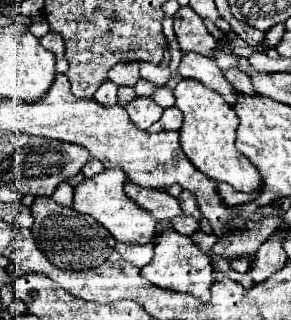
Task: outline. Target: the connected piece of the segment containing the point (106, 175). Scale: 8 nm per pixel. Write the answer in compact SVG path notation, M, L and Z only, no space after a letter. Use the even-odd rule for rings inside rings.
M119 167L113 169L105 169L99 175L95 175L93 179L83 179L73 193L73 209L77 213L89 215L95 221L99 221L117 241L125 241L125 243L149 243L153 239L153 231L155 231L155 219L141 211L131 199L127 199L124 191L124 183L126 174Z

